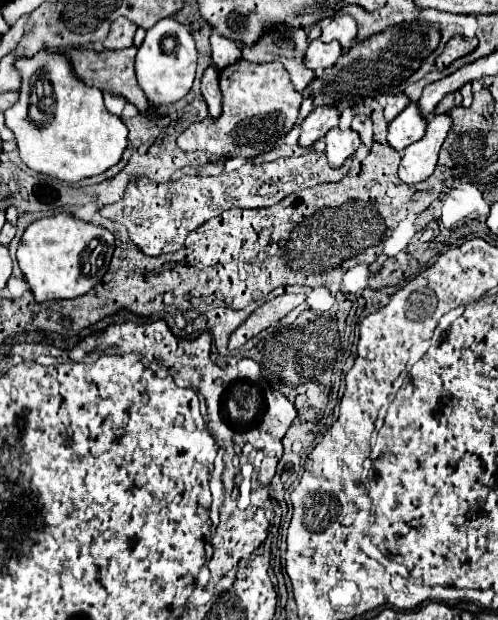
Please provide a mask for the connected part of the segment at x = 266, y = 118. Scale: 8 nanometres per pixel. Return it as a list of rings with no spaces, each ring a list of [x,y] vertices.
[[[238,59],[236,63],[224,67],[220,71],[220,89],[222,89],[222,115],[218,119],[206,117],[204,121],[194,121],[176,141],[176,145],[184,151],[202,151],[210,153],[218,159],[234,159],[234,157],[256,157],[262,153],[272,151],[280,139],[286,137],[286,133],[296,125],[298,109],[302,103],[302,95],[294,89],[288,71],[280,63],[252,63]]]

